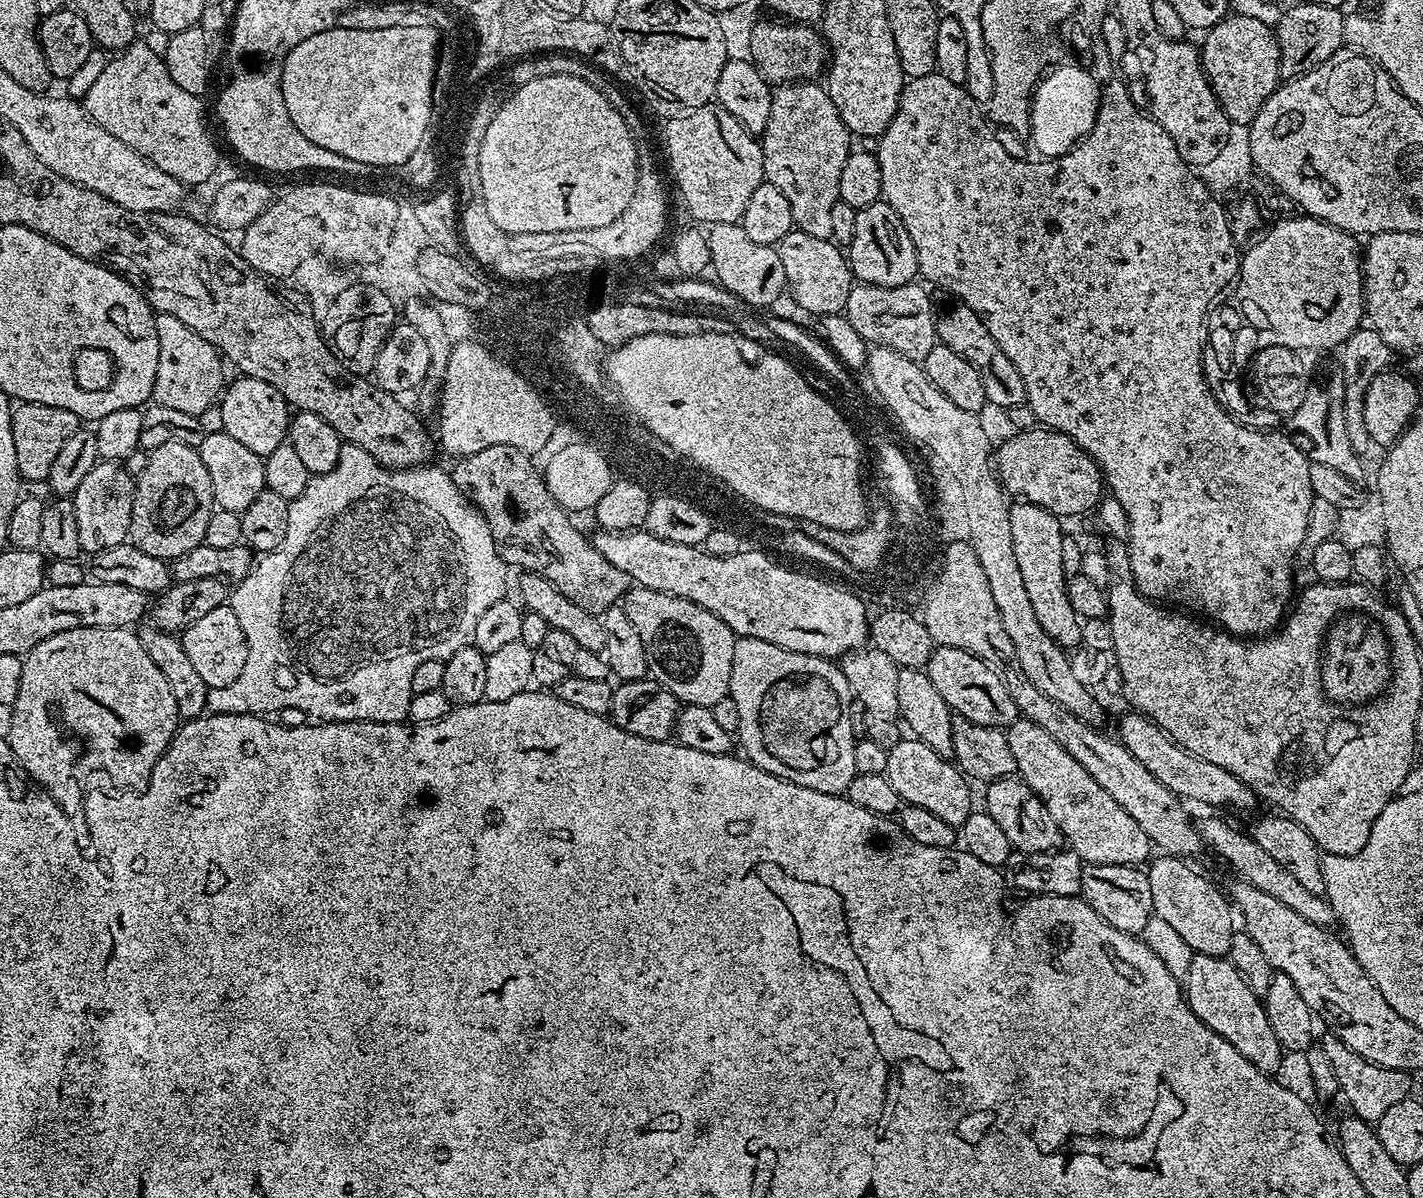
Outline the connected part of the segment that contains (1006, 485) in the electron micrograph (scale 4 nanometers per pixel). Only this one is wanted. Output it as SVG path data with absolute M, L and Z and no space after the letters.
M1043 426L1031 428L1029 432L1016 432L1015 435L1012 436L1008 441L1002 445L999 445L994 452L994 471L997 477L999 477L999 479L1002 481L1003 490L1009 497L1014 496L1012 498L1015 498L1017 501L1024 501L1026 503L1033 504L1034 506L1042 507L1048 511L1050 515L1057 518L1065 518L1067 516L1075 516L1080 518L1083 517L1083 512L1090 511L1091 513L1093 509L1097 507L1106 492L1104 478L1100 475L1100 467L1097 466L1095 462L1093 462L1093 460L1091 460L1090 457L1088 457L1086 453L1084 453L1084 451L1079 448L1078 445L1066 434L1062 434L1061 432L1053 432Z

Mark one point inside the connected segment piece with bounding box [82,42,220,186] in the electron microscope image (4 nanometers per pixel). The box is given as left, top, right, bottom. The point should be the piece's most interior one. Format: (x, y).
(135, 98)

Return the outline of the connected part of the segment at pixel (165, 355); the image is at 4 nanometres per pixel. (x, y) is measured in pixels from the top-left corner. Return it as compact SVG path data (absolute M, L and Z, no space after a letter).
M156 312L155 317L156 329L160 335L158 374L152 391L155 403L170 410L182 410L185 414L201 416L207 408L217 403L225 383L224 368L220 365L221 353L210 342L206 342L206 338L190 330L190 326L178 322L174 314Z

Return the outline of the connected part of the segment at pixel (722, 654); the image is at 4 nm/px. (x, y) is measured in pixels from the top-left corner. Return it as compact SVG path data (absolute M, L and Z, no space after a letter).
M639 586L629 589L629 592L627 589L623 593L622 606L626 610L626 618L630 618L634 630L638 630L638 638L642 638L642 650L646 650L648 676L676 696L681 705L693 704L711 709L714 702L722 702L722 698L729 696L730 670L734 664L734 646L738 639L730 628L720 618L710 614L710 610L686 598Z

